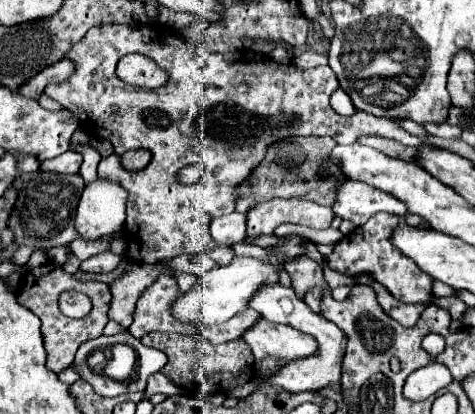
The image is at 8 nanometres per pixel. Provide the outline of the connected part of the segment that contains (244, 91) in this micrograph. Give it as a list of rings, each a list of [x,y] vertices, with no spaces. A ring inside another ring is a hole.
[[[103,25],[103,27],[93,27],[87,35],[85,35],[85,39],[81,41],[81,43],[77,43],[73,49],[71,49],[71,53],[67,55],[69,59],[73,59],[75,61],[75,73],[69,77],[69,81],[65,81],[65,83],[61,83],[61,85],[47,85],[45,87],[45,93],[51,97],[51,99],[55,99],[55,101],[59,101],[65,109],[69,109],[75,117],[79,117],[79,123],[81,123],[81,129],[87,133],[87,135],[93,135],[93,137],[103,137],[103,139],[109,139],[111,143],[113,143],[113,147],[115,147],[115,153],[112,155],[102,158],[98,164],[97,174],[98,177],[109,179],[110,181],[116,181],[117,183],[121,183],[127,191],[129,191],[129,201],[127,201],[127,221],[125,221],[125,237],[131,241],[129,243],[129,257],[133,259],[133,261],[141,261],[141,263],[157,263],[157,261],[169,261],[171,257],[175,257],[175,255],[181,255],[181,253],[207,253],[209,257],[213,257],[219,265],[227,265],[227,263],[231,263],[231,259],[233,259],[233,251],[229,249],[229,247],[219,247],[215,241],[213,241],[213,237],[211,237],[211,233],[209,233],[209,225],[211,225],[211,221],[215,219],[215,217],[221,217],[221,215],[229,215],[229,213],[233,213],[235,211],[235,195],[233,195],[233,189],[239,185],[239,183],[243,183],[249,175],[251,175],[251,171],[259,165],[259,161],[265,157],[265,149],[273,143],[273,141],[277,141],[277,139],[283,139],[283,137],[289,137],[289,135],[329,135],[329,137],[333,137],[339,145],[351,145],[351,143],[355,143],[355,139],[359,137],[359,135],[383,135],[383,137],[389,137],[389,139],[395,139],[395,141],[399,141],[399,143],[403,143],[403,145],[407,145],[407,147],[419,147],[419,145],[423,145],[425,141],[421,141],[421,139],[417,139],[417,137],[413,137],[413,135],[407,135],[407,131],[403,131],[401,127],[397,127],[395,123],[391,123],[391,119],[379,119],[379,117],[375,117],[375,115],[369,115],[369,113],[363,113],[363,111],[357,111],[357,113],[353,113],[351,117],[343,117],[343,115],[337,115],[333,109],[331,109],[331,105],[329,105],[329,97],[331,97],[331,93],[339,87],[339,81],[335,79],[335,73],[331,71],[331,67],[329,65],[323,65],[323,67],[315,67],[315,69],[297,69],[297,67],[293,67],[291,63],[289,65],[277,65],[275,61],[271,61],[269,57],[261,57],[259,53],[255,53],[255,51],[247,51],[247,49],[243,49],[243,51],[235,51],[235,53],[209,53],[209,51],[205,51],[205,47],[201,45],[201,43],[195,43],[195,41],[187,41],[187,39],[183,39],[183,37],[177,37],[175,33],[171,33],[169,29],[155,29],[155,25],[151,27],[151,25],[147,25],[145,29],[135,29],[135,27],[127,27],[127,25]],[[127,53],[143,53],[143,55],[147,55],[147,57],[151,57],[167,75],[169,75],[169,79],[167,79],[167,83],[163,85],[163,87],[159,87],[159,89],[135,89],[135,87],[131,87],[131,85],[127,85],[127,83],[123,83],[119,77],[117,77],[117,73],[115,73],[115,63],[117,63],[117,59],[121,59],[123,55],[127,55]],[[131,149],[149,149],[151,153],[153,153],[153,157],[151,157],[151,163],[143,169],[143,171],[127,171],[121,165],[121,153],[125,153],[125,151],[131,151]],[[191,163],[203,163],[205,165],[205,173],[203,173],[203,177],[195,183],[195,185],[189,185],[189,187],[185,187],[185,185],[181,185],[181,183],[177,183],[177,179],[175,179],[175,173],[181,169],[181,167],[185,167],[185,165],[191,165]]]

